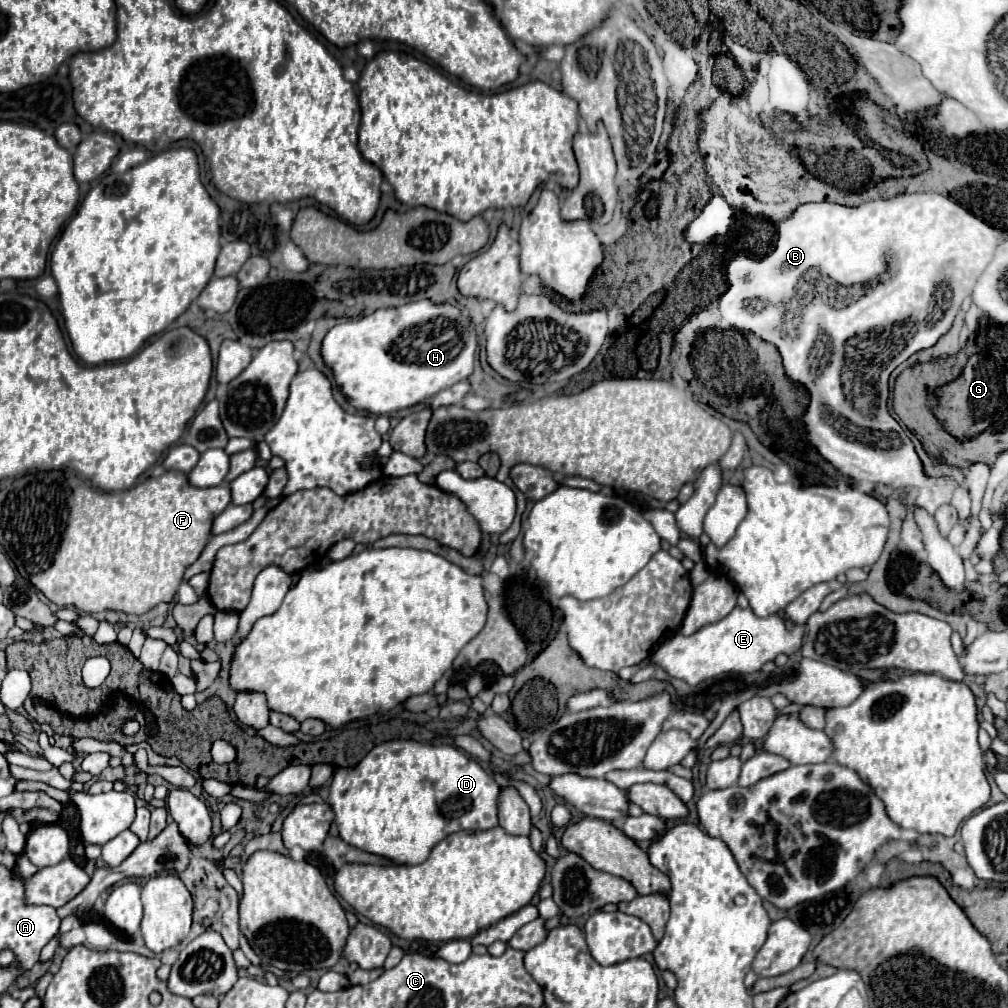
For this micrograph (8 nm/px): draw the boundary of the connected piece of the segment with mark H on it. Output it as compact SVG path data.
M422 300L400 308L380 308L368 316L336 324L324 336L320 354L324 364L332 370L334 382L348 404L360 412L380 416L398 412L402 408L412 408L432 394L466 380L474 370L476 346L478 342L476 334L470 330L470 320L462 316L456 306L438 306L430 300Z

